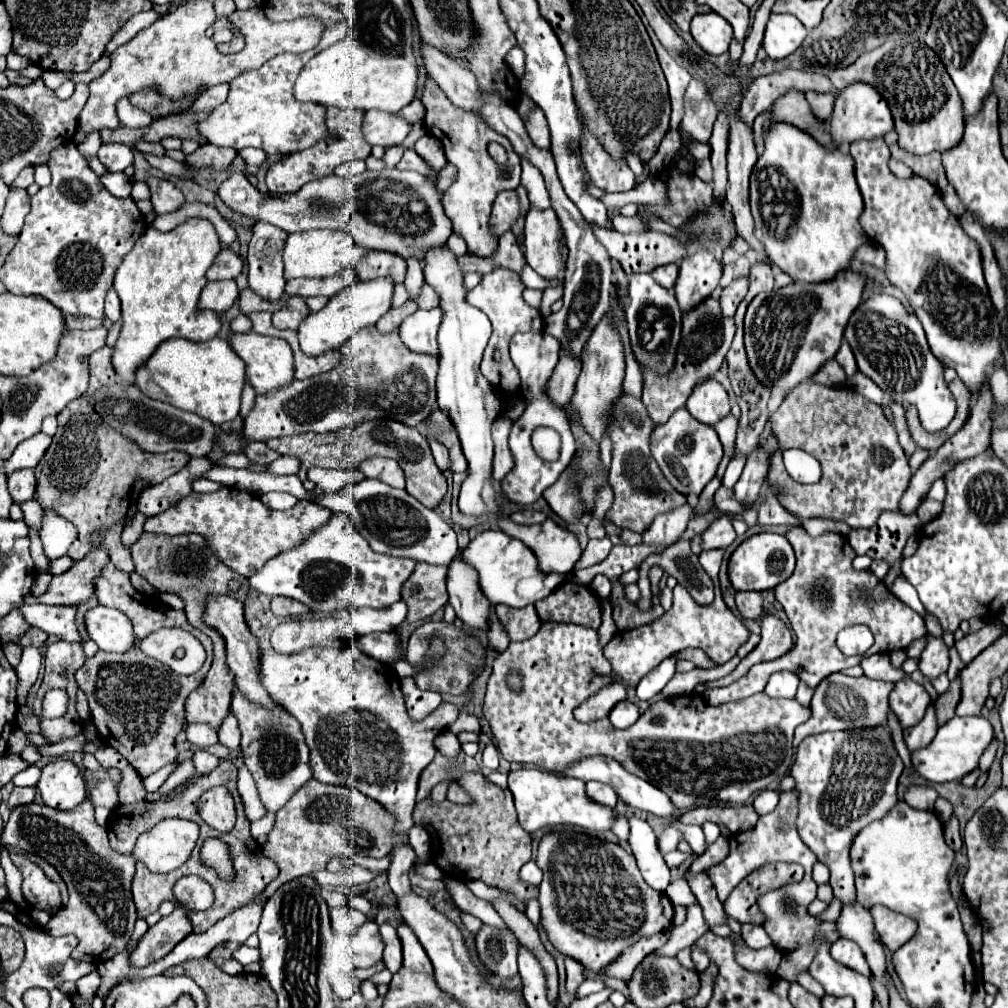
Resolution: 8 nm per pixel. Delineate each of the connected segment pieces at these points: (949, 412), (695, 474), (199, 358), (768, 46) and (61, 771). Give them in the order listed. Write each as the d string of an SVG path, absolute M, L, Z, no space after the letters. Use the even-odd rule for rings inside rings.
M874 294L850 316L844 338L848 340L858 370L872 378L894 402L914 404L926 430L944 430L956 412L956 402L942 378L942 364L930 352L920 320L908 312L900 300L888 294Z
M686 408L676 410L666 424L660 424L652 430L650 452L656 458L664 478L684 496L700 494L702 488L714 478L716 468L722 460L722 444L712 426L698 422L690 416Z
M218 336L206 342L192 342L186 338L170 338L162 342L156 352L136 370L134 384L152 400L172 404L174 408L200 414L212 424L230 422L240 412L240 394L246 382L246 366Z
M772 14L766 24L762 48L766 50L768 58L782 60L802 44L806 34L808 32L804 26L800 26L798 18L792 18L788 14Z
M52 762L42 768L38 782L42 802L56 810L74 810L86 798L84 778L74 762Z

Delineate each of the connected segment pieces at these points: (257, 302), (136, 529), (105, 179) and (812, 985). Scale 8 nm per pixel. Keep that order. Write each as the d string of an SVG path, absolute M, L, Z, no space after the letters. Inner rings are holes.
M246 288L246 290L240 292L240 312L242 314L252 314L252 312L260 312L260 310L276 312L276 310L280 310L286 304L288 298L290 298L288 294L282 294L282 298L278 302L268 302L268 300L260 298L254 290Z
M140 512L134 516L134 524L130 524L130 526L126 526L124 530L122 530L122 542L126 544L126 546L132 546L138 538L140 538L140 534L142 534L142 526L144 526L144 520L146 520L146 516L140 516Z
M106 172L104 176L100 176L100 182L104 184L104 188L116 196L116 198L128 198L130 196L130 190L132 190L132 178L126 178L126 174L118 172L118 174L112 174L112 172Z
M800 972L800 974L796 976L796 982L798 982L800 986L804 986L808 992L816 994L818 998L822 998L822 996L824 996L824 988L822 988L822 986L820 986L820 982L816 982L808 972Z

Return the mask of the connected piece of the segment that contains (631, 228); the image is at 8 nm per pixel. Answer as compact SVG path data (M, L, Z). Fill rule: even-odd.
M616 214L612 218L612 224L614 224L614 230L618 230L622 234L626 234L626 232L646 232L646 228L640 222L640 218L626 218L626 216Z

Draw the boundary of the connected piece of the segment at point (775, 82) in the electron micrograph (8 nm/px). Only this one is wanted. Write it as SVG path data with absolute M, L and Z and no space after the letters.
M782 70L768 76L754 78L742 98L740 118L748 124L754 122L758 114L762 114L768 106L772 106L782 94L788 90L800 90L800 92L832 92L836 94L836 88L824 74L814 74L806 70Z

